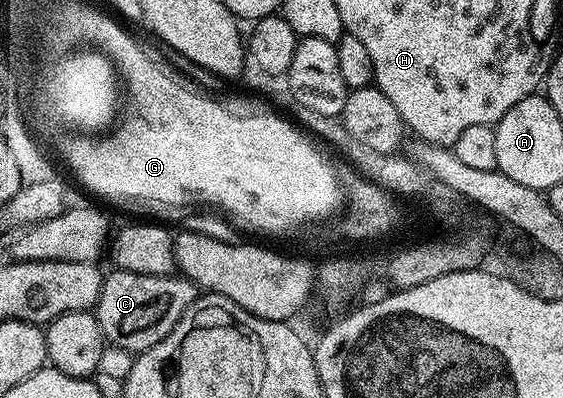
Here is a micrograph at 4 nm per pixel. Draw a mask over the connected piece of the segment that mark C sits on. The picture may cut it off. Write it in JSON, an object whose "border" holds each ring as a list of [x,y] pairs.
{"border":[[[115,268],[113,272],[107,272],[102,278],[96,316],[103,338],[111,346],[122,348],[131,355],[143,353],[145,349],[160,343],[160,339],[164,339],[164,335],[176,327],[184,311],[188,311],[188,307],[200,295],[198,286],[181,275],[157,277],[120,268]]]}

